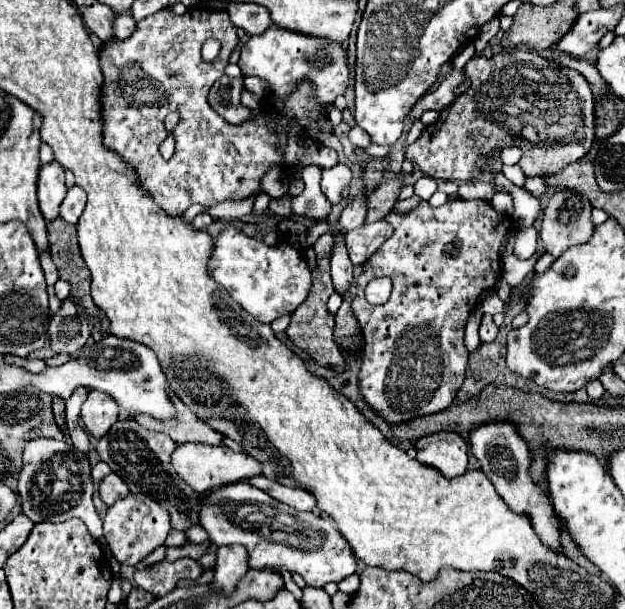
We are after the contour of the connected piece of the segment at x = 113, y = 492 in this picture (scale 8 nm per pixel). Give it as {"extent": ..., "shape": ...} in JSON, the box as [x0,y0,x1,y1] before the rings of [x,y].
{"extent":[99,473,129,507],"shape":[[[115,473],[107,475],[99,485],[99,495],[107,507],[111,507],[117,499],[123,499],[129,495],[129,487],[123,483],[123,479]]]}

